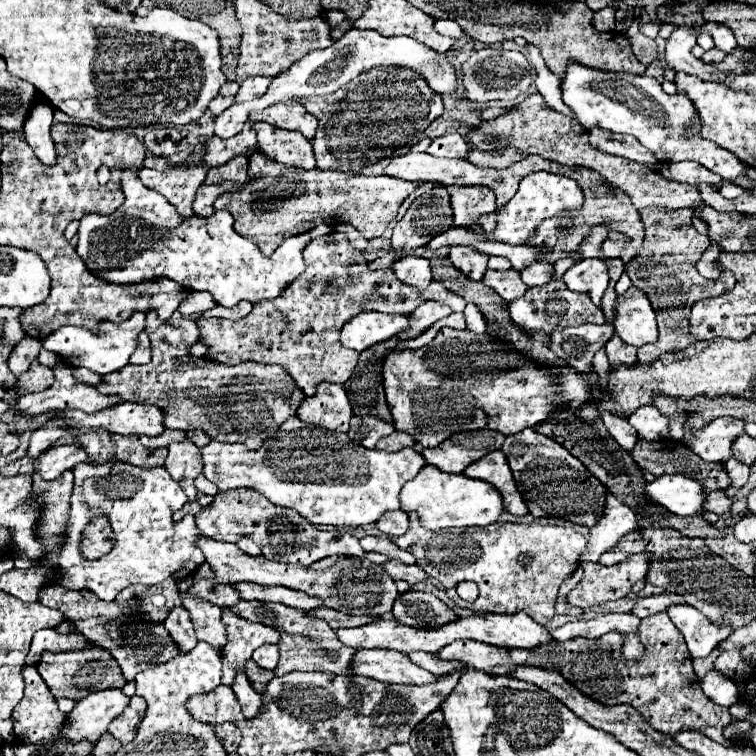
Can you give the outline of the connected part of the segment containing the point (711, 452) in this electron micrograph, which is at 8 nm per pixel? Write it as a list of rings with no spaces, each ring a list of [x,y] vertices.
[[[720,417],[708,423],[708,427],[685,435],[682,443],[706,461],[724,463],[732,456],[732,445],[736,437],[744,433],[744,425],[746,423],[736,417]]]

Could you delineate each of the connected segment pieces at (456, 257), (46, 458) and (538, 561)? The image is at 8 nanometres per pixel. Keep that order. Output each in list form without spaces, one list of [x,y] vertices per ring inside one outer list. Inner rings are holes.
[[[456,245],[450,247],[448,259],[452,261],[452,265],[456,269],[460,269],[464,275],[468,275],[470,279],[478,281],[484,277],[486,269],[488,269],[488,255],[468,247],[468,245]]]
[[[54,445],[46,453],[42,453],[34,461],[34,473],[38,473],[42,479],[50,481],[56,479],[60,473],[72,469],[72,465],[90,461],[86,451],[78,445]]]
[[[410,513],[410,527],[408,533],[402,537],[394,539],[394,543],[412,553],[416,559],[416,565],[420,565],[430,577],[438,579],[444,585],[444,591],[450,599],[456,601],[458,607],[472,609],[472,611],[488,611],[488,613],[516,613],[516,611],[526,611],[534,621],[540,625],[548,623],[556,611],[556,595],[566,577],[574,573],[574,569],[580,563],[580,555],[586,549],[586,537],[570,527],[560,527],[560,525],[538,525],[538,523],[504,523],[496,521],[488,527],[460,527],[460,529],[442,529],[442,531],[426,531],[416,513]],[[528,555],[530,559],[524,563],[522,557]],[[458,581],[474,581],[480,589],[480,595],[474,603],[462,601],[454,587]]]

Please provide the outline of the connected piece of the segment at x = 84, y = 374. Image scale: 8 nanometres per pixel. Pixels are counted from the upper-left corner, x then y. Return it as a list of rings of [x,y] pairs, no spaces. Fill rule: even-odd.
[[[72,367],[72,375],[74,375],[78,381],[90,383],[90,385],[98,385],[98,383],[102,381],[102,375],[92,373],[92,371],[88,371],[88,369],[82,369],[82,367]]]

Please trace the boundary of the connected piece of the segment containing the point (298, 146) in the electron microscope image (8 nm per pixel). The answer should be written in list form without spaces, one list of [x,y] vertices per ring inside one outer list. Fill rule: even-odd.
[[[262,121],[254,123],[254,131],[258,137],[258,151],[262,155],[288,167],[302,167],[302,169],[316,167],[312,141],[308,141],[302,133],[278,129]]]

